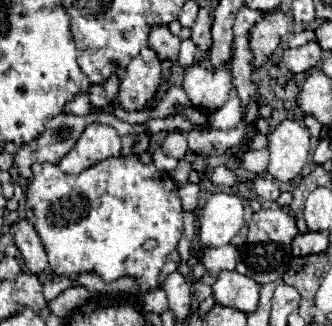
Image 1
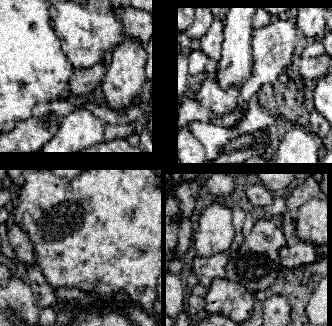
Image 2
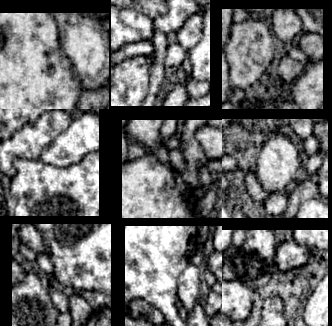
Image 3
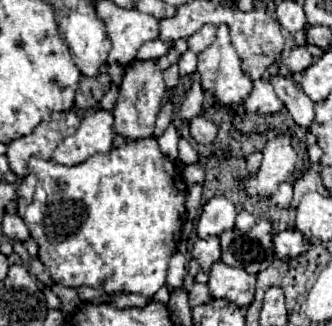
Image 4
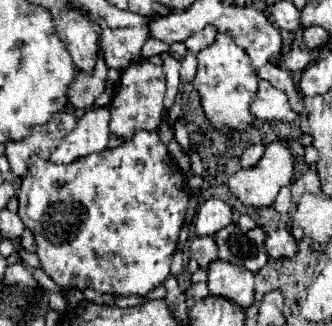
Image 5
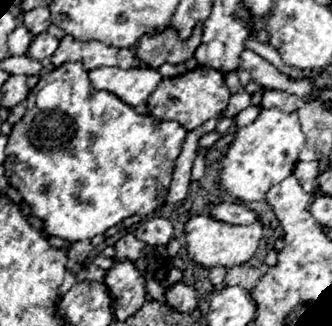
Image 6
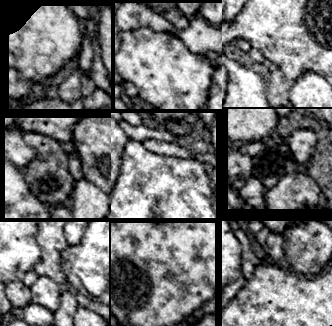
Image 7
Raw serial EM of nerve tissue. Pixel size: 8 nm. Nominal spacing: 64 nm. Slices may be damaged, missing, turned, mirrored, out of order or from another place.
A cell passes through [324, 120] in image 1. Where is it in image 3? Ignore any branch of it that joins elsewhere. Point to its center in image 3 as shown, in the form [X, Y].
[310, 91]

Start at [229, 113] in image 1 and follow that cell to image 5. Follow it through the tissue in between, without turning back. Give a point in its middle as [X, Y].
[250, 29]

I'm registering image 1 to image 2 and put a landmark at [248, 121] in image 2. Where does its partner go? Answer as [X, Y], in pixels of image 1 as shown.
[237, 114]

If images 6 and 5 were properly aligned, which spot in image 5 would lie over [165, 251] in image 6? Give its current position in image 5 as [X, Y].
[229, 225]

